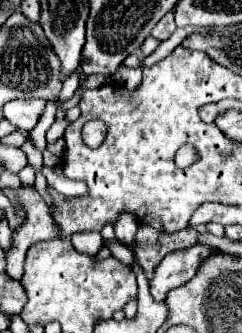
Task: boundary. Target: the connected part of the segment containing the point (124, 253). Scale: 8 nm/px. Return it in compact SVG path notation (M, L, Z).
M112 241L108 243L108 249L112 251L112 257L116 257L120 263L124 263L126 267L134 267L134 255L130 253L130 249L126 245L122 245L120 241Z

